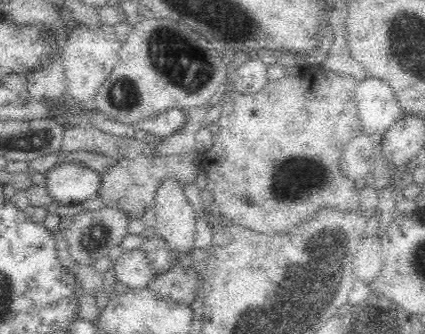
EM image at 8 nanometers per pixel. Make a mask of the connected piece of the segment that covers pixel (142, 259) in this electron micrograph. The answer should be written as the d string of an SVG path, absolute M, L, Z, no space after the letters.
M142 247L124 250L114 261L112 270L118 281L129 289L146 287L157 275Z

